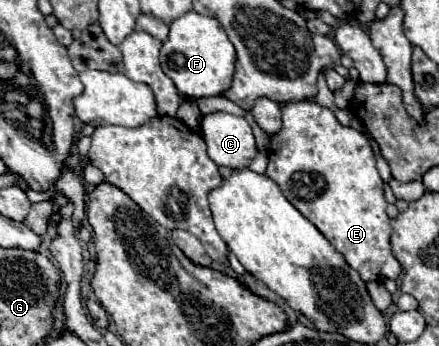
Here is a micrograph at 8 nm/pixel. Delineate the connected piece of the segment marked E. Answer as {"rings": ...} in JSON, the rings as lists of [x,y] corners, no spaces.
{"rings":[[[301,101],[287,103],[283,107],[283,129],[271,135],[269,141],[269,165],[265,175],[273,179],[287,201],[297,207],[333,245],[341,251],[347,263],[359,271],[363,281],[399,279],[403,267],[391,251],[391,225],[387,215],[387,201],[383,195],[383,179],[375,167],[375,153],[369,139],[337,121],[335,113],[319,103]]]}

